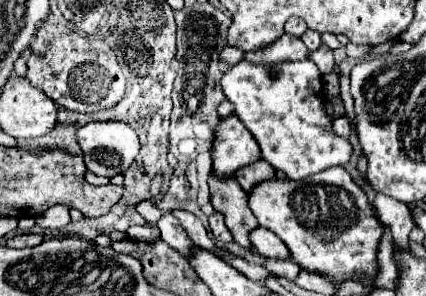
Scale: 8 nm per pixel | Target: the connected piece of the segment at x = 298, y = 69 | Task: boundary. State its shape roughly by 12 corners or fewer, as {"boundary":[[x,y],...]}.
{"boundary":[[239,62],[225,96],[291,180],[345,166],[315,62]]}

